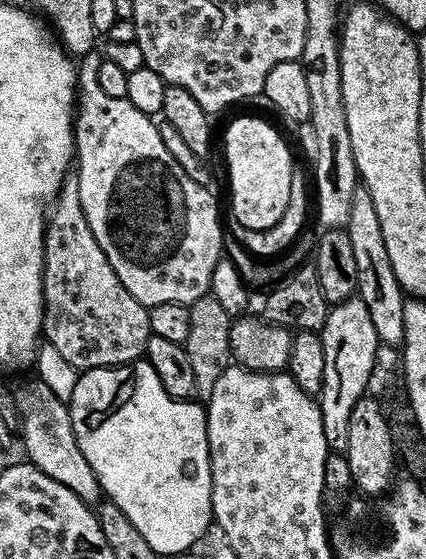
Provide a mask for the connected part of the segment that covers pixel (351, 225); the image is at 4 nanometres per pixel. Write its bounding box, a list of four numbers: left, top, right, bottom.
[343,184,407,347]

